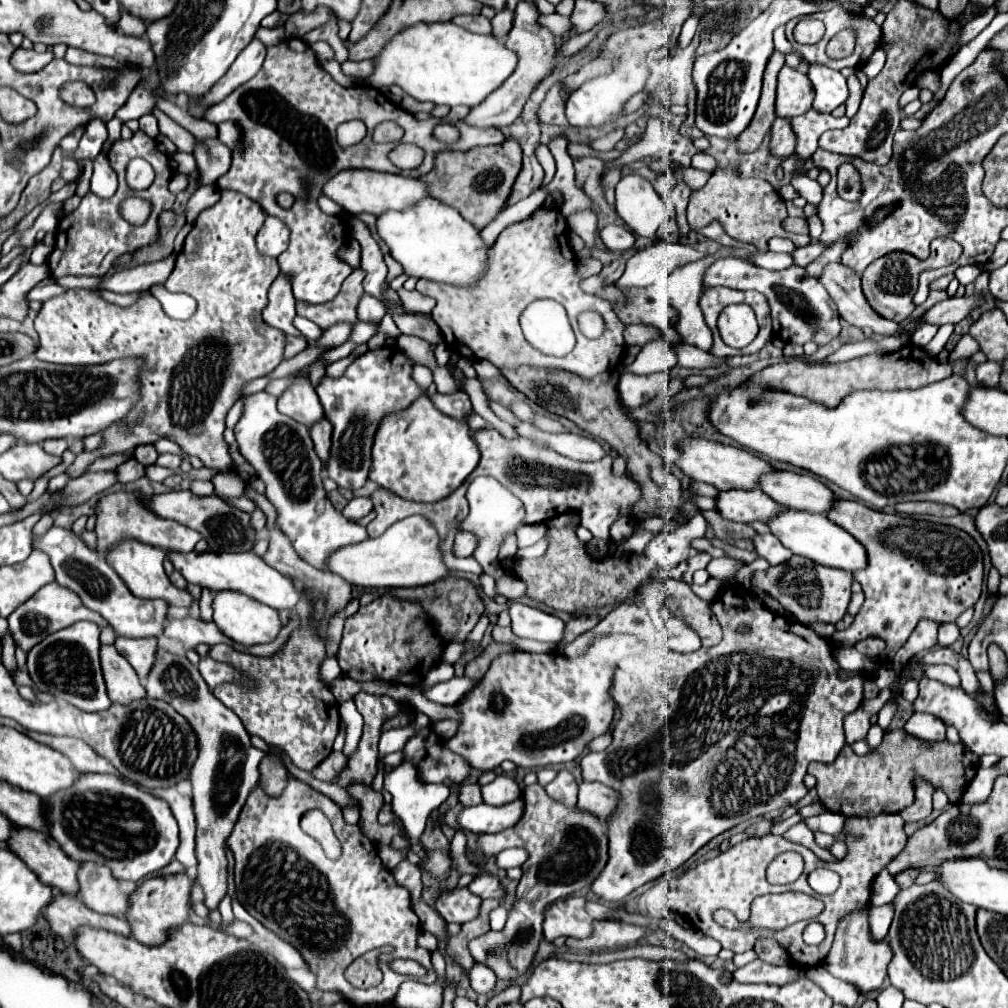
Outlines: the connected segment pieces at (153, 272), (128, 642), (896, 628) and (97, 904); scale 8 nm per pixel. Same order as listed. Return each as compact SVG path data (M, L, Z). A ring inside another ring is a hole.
M165 258L161 262L153 262L153 264L143 264L143 266L135 266L131 270L123 270L117 272L113 276L97 276L97 278L75 278L75 276L67 276L67 278L59 278L57 284L61 284L63 288L93 288L93 290L109 290L109 292L119 292L119 294L127 294L127 292L139 292L139 290L149 290L151 286L159 286L165 284L171 270L175 266L173 258Z
M119 636L115 642L119 654L133 666L141 680L147 678L149 668L153 666L157 652L157 638L123 638Z
M835 498L827 518L859 540L867 552L867 566L853 574L863 586L865 602L853 618L853 624L831 636L835 646L855 646L859 640L877 636L887 644L881 658L889 666L919 620L927 618L937 624L955 622L961 612L979 600L983 584L981 550L963 530L927 520L913 520L911 516L885 514L861 502L841 498Z
M81 864L81 872L77 872L79 896L81 902L101 914L123 916L127 910L127 896L119 890L119 882L111 876L109 868L101 864Z

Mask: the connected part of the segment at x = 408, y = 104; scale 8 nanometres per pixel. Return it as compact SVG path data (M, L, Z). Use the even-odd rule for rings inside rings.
M405 96L401 100L401 108L415 114L415 112L431 112L435 108L435 104L429 104L429 102L419 102L419 100L413 100L411 96Z

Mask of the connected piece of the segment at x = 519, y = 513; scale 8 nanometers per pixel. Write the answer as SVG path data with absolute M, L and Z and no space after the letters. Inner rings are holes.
M475 478L469 484L467 490L467 500L469 500L469 514L467 520L461 520L457 524L459 532L471 532L477 536L477 548L473 552L473 558L483 566L483 570L493 576L493 578L501 578L503 572L499 570L499 546L503 544L503 540L513 534L523 522L525 518L525 508L521 504L519 498L515 498L505 486L501 486L495 478Z

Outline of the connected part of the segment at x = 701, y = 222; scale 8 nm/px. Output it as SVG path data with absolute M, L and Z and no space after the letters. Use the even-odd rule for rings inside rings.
M717 168L709 182L691 194L689 200L689 208L687 208L687 220L689 226L693 230L699 230L703 226L707 226L709 222L717 220L723 230L741 242L753 244L759 252L767 252L767 242L773 236L787 236L795 246L807 246L811 242L809 236L799 236L799 234L789 234L781 228L781 222L787 218L787 210L785 210L785 202L779 196L779 192L763 180L743 180L739 178L737 170L725 170L725 168Z

